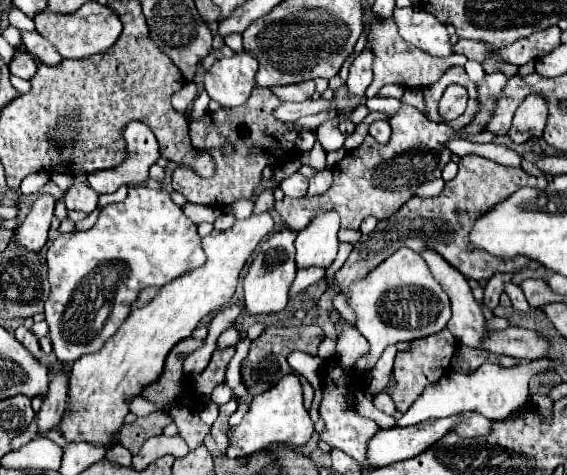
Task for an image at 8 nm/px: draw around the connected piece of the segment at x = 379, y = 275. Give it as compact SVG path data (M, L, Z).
M401 247L373 271L369 271L363 279L353 281L347 289L347 303L357 315L355 327L371 345L369 357L361 357L357 363L359 369L365 371L373 369L387 345L395 345L399 341L411 343L415 339L439 333L445 329L451 317L449 297L429 273L425 259L409 247Z

